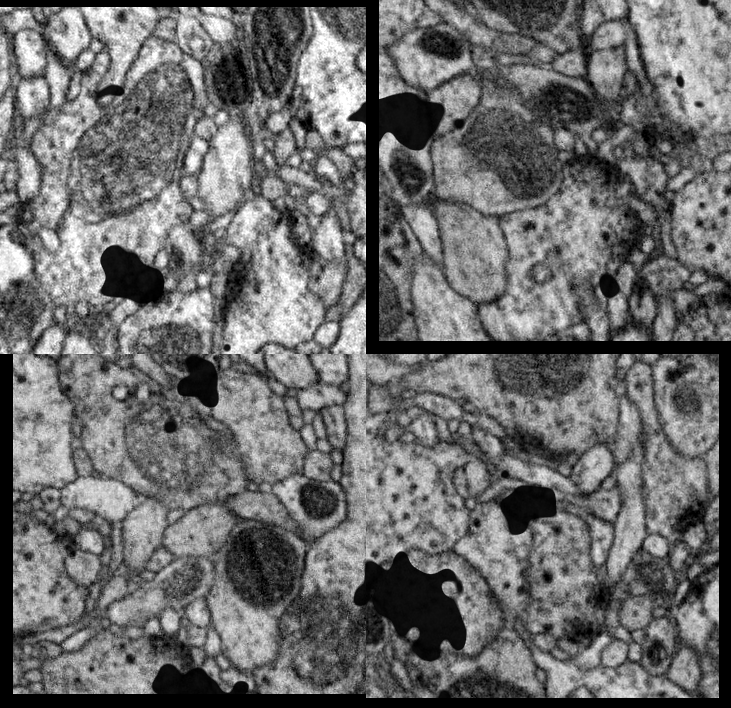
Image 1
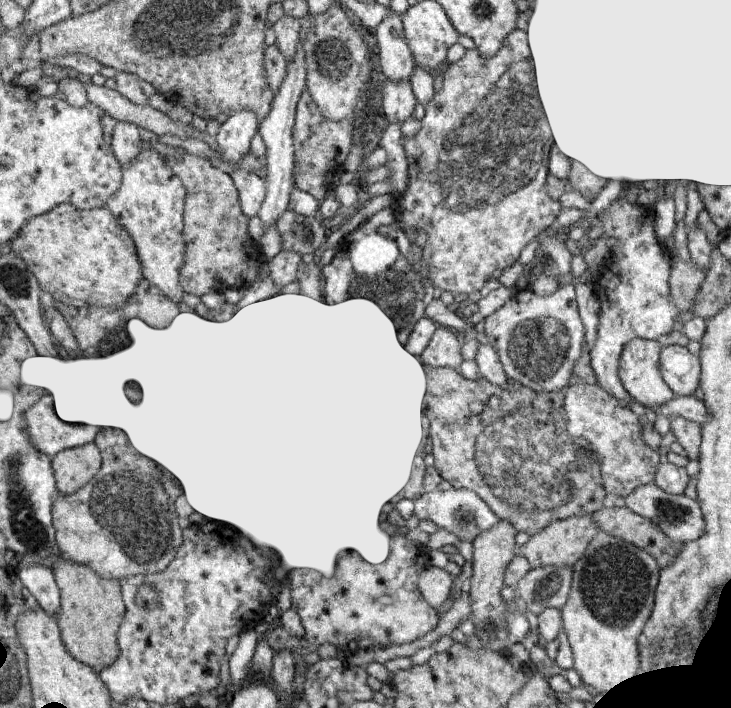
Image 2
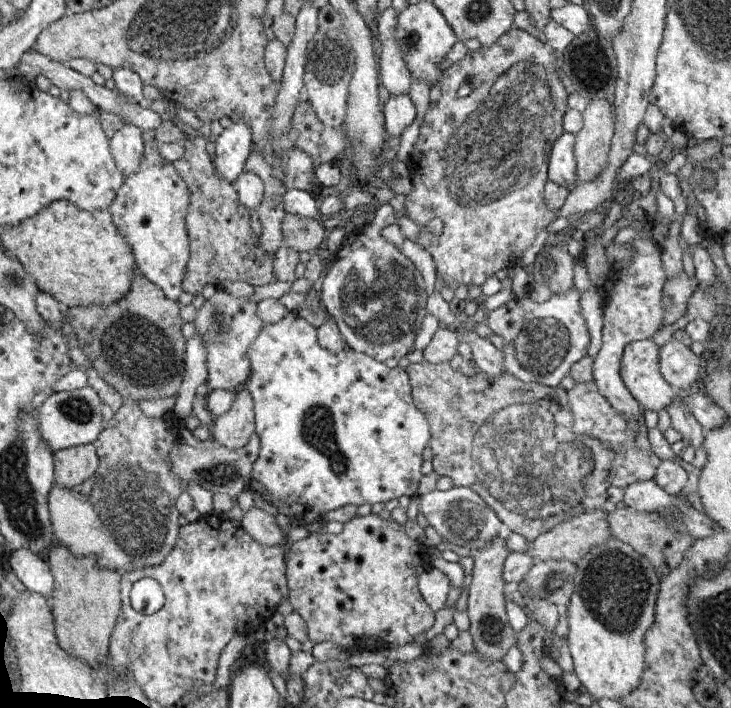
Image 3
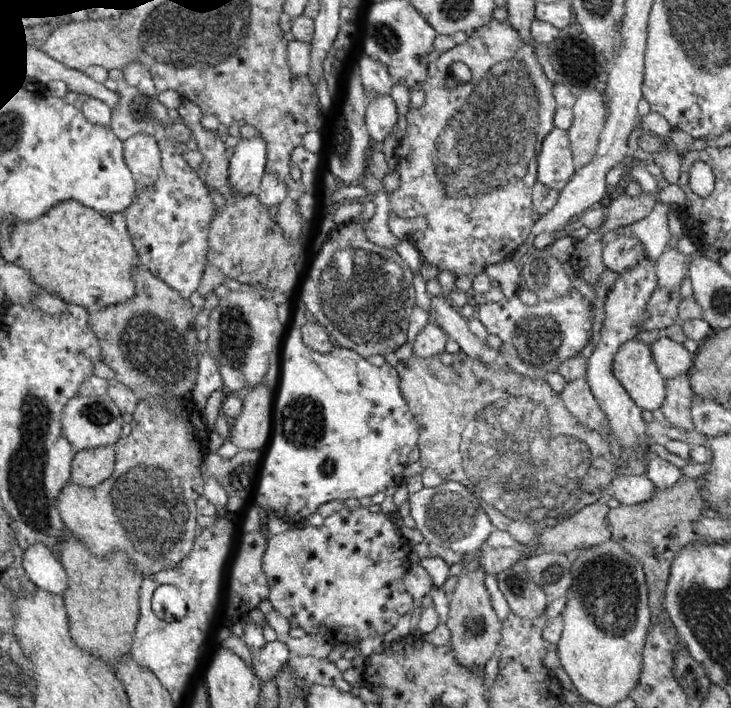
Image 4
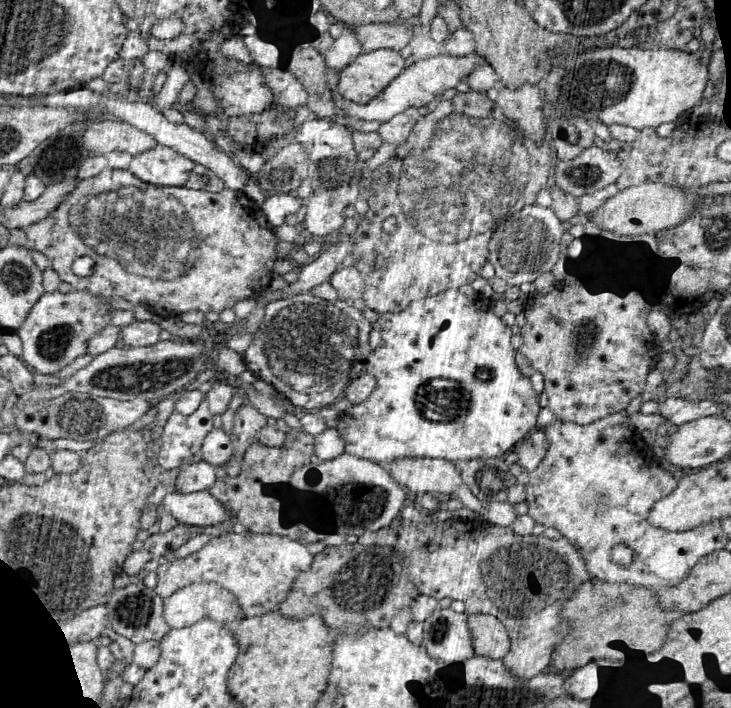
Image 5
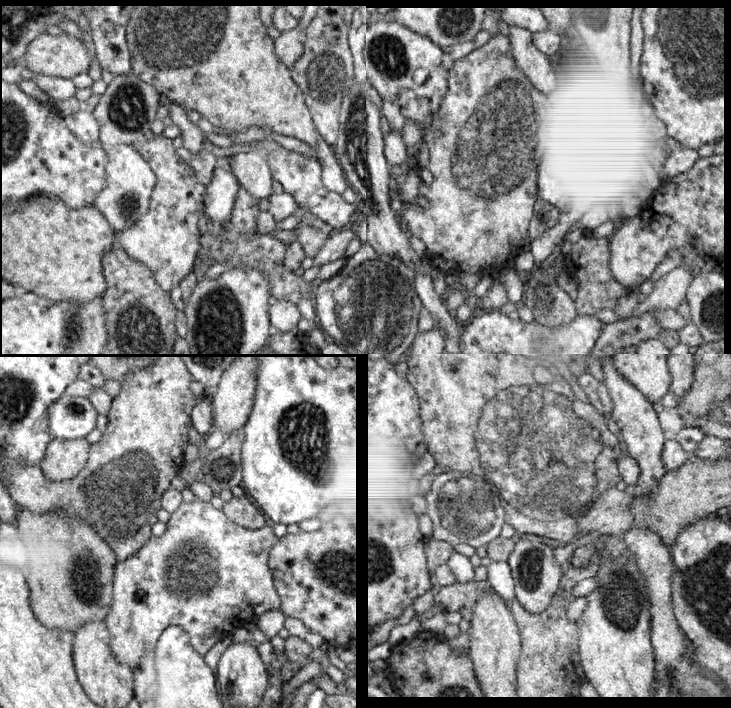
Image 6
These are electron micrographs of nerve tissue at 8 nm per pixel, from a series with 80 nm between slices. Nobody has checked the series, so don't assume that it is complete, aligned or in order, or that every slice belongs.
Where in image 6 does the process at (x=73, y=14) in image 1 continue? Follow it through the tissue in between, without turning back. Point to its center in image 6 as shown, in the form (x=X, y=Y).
(x=405, y=68)

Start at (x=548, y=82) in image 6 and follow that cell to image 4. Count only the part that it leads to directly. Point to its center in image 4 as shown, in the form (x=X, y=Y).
(x=521, y=6)

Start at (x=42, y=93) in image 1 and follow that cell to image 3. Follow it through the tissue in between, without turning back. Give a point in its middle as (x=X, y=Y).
(x=400, y=112)

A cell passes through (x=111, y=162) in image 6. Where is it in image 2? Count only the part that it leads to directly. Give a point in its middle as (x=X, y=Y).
(x=127, y=144)

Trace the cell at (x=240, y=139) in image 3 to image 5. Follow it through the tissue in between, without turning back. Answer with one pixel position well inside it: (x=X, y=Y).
(x=200, y=508)

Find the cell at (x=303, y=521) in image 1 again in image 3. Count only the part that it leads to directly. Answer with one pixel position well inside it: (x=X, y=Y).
(x=647, y=496)

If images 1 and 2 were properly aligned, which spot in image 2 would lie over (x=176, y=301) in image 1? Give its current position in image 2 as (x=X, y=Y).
(x=542, y=294)

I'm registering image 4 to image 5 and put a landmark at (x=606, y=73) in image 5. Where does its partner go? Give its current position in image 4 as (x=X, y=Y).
(x=622, y=612)

